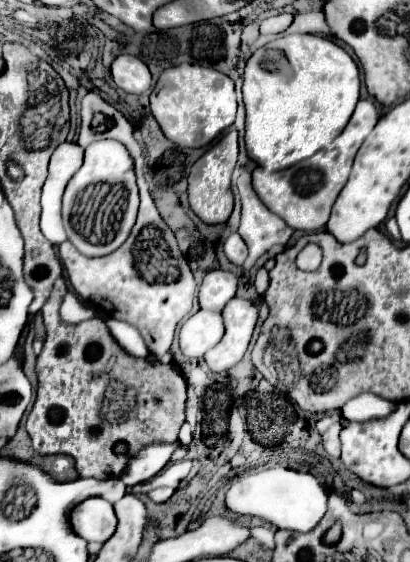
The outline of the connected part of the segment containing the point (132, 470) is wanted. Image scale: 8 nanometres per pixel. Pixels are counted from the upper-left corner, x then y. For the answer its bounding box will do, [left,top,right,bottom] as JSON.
[121,444,175,488]

